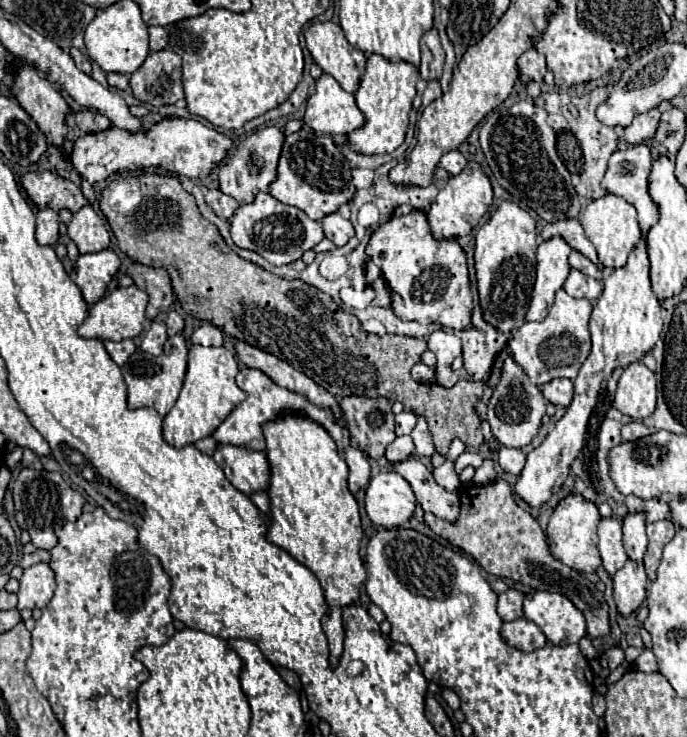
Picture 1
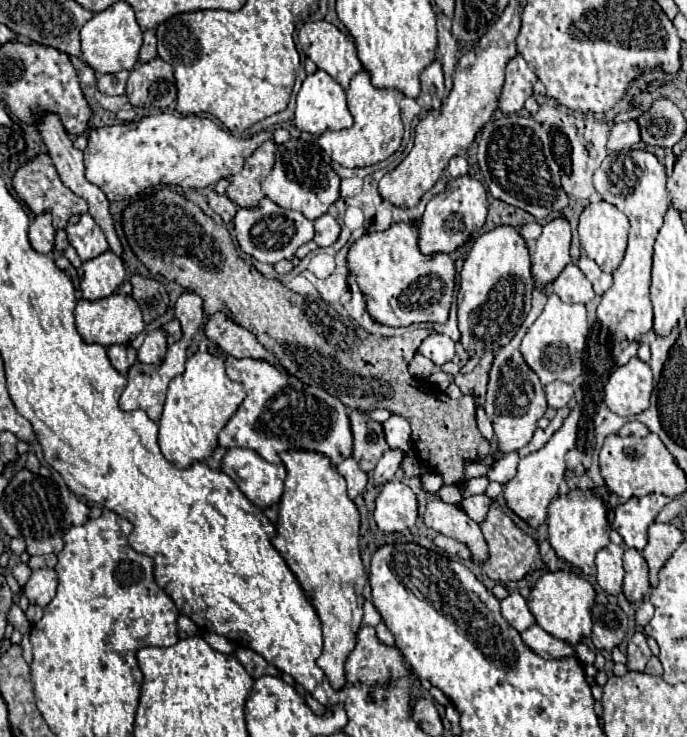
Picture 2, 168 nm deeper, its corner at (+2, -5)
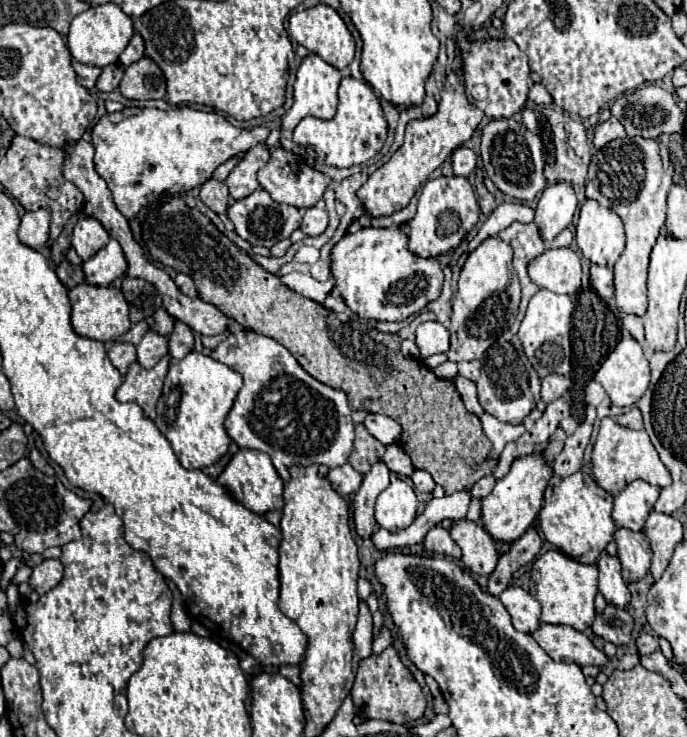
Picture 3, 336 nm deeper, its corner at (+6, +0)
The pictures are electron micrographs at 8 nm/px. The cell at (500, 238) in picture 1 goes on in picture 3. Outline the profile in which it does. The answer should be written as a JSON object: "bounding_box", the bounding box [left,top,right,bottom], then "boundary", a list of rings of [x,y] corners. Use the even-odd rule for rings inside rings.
{"bounding_box":[447,236,521,362],"boundary":[[[499,236],[485,238],[465,260],[457,280],[451,314],[451,348],[447,352],[451,362],[479,360],[487,348],[503,336],[515,322],[521,302],[521,286],[513,268],[513,248]]]}

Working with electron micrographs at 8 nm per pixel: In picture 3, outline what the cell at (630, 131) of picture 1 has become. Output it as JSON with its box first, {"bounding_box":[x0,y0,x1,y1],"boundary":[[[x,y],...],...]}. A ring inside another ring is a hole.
{"bounding_box":[593,116,627,148],"boundary":[[[611,116],[607,122],[601,122],[597,126],[595,138],[593,138],[593,146],[595,148],[603,148],[605,144],[609,144],[611,140],[617,140],[617,138],[627,138],[627,134],[625,134],[623,124]]]}

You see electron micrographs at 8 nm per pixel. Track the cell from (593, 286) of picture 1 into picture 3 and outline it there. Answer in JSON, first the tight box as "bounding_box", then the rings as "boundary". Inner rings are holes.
{"bounding_box":[529,248,581,296],"boundary":[[[571,248],[545,250],[529,264],[529,276],[539,288],[555,294],[577,296],[581,292],[581,262]]]}

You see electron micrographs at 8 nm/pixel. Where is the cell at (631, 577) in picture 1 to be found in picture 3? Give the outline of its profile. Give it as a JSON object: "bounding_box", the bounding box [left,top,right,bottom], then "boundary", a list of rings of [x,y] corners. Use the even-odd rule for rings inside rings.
{"bounding_box":[615,528,651,582],"boundary":[[[619,528],[615,532],[615,542],[617,542],[617,554],[623,564],[623,580],[637,582],[649,572],[649,562],[651,562],[651,548],[649,540],[643,532],[631,532],[627,528]]]}

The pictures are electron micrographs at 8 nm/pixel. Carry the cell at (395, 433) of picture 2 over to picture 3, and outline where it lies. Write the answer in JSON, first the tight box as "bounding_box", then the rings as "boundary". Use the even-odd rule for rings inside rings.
{"bounding_box":[365,414,401,444],"boundary":[[[367,414],[365,418],[365,428],[369,430],[371,436],[375,436],[381,444],[397,444],[401,438],[401,426],[393,418],[385,414]]]}

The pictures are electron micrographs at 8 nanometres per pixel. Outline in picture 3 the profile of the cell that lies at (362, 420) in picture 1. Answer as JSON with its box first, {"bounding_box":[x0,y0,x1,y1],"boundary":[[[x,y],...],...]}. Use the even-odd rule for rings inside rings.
{"bounding_box":[349,424,385,474],"boundary":[[[357,424],[355,426],[355,448],[353,448],[351,456],[349,456],[349,464],[357,472],[367,474],[369,468],[377,460],[383,458],[383,454],[385,454],[385,446],[377,438],[373,438],[363,424]]]}

